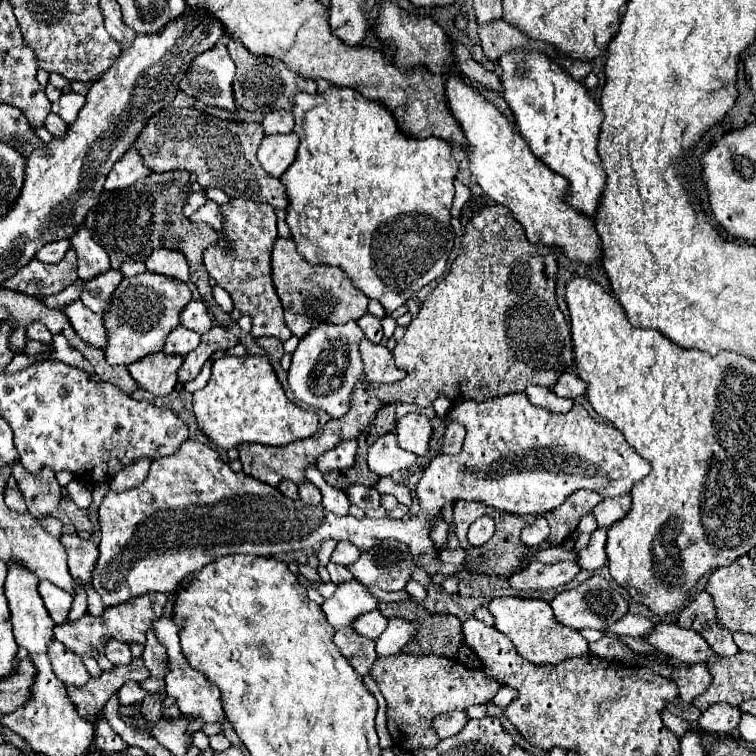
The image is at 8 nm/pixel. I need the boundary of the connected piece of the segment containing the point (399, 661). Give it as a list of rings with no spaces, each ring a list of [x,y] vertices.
[[[388,655],[376,659],[372,671],[372,679],[378,683],[380,693],[388,705],[388,731],[396,747],[412,753],[414,749],[436,747],[440,741],[430,723],[436,713],[446,711],[464,711],[470,705],[484,703],[500,685],[496,681],[488,681],[480,669],[464,667],[456,663],[456,659],[438,657],[438,655]]]

